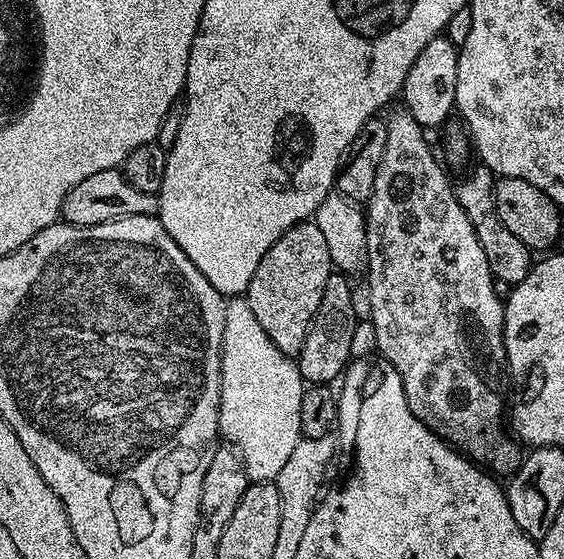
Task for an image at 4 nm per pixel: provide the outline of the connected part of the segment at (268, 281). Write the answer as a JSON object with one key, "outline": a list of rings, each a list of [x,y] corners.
{"outline":[[[316,221],[301,222],[293,226],[267,252],[251,278],[247,297],[255,320],[263,324],[263,332],[271,336],[279,352],[296,356],[305,343],[305,334],[313,324],[327,280],[335,273],[331,252],[327,252],[327,239],[319,232]]]}

